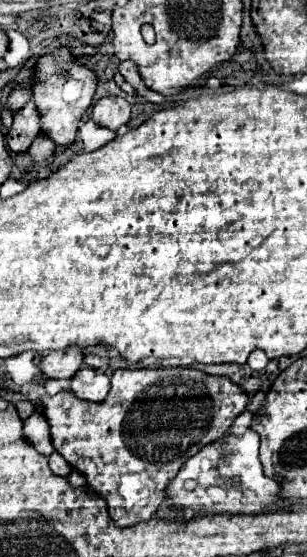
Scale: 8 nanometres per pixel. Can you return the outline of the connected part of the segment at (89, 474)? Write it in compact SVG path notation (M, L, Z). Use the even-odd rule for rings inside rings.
M159 368L159 370L115 370L111 376L111 390L103 402L83 402L83 400L77 400L75 396L71 396L71 392L59 392L55 396L45 394L41 398L41 408L43 408L45 420L51 426L51 440L53 440L55 450L61 456L65 456L65 460L73 466L73 470L77 470L87 480L87 486L91 490L99 492L107 500L109 516L115 518L115 524L123 528L123 526L131 526L141 520L153 518L159 504L165 500L163 490L167 490L167 482L171 482L171 478L175 478L177 470L183 466L183 462L187 462L187 458L191 458L191 454L197 454L203 446L207 446L207 442L215 442L215 438L221 438L223 434L227 434L233 420L245 410L247 400L249 400L249 396L239 386L235 386L229 378L215 378L215 376L209 376L195 368Z

